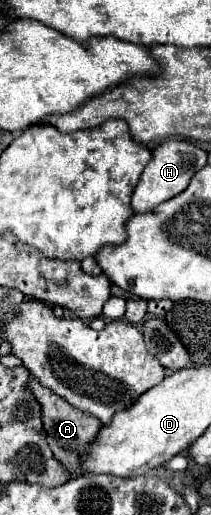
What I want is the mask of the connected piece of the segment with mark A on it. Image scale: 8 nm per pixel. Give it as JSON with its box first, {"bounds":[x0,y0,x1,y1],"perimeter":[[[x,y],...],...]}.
{"bounds":[28,376,100,474],"perimeter":[[[30,376],[30,382],[28,382],[28,388],[32,390],[34,398],[38,400],[40,408],[42,408],[42,422],[44,422],[44,430],[46,430],[46,440],[56,456],[56,460],[64,462],[72,472],[78,474],[78,452],[86,450],[86,446],[92,442],[92,438],[98,434],[98,426],[100,426],[100,420],[94,418],[92,414],[88,412],[82,412],[74,406],[70,406],[64,398],[56,396],[50,388],[44,388],[36,378]]]}

